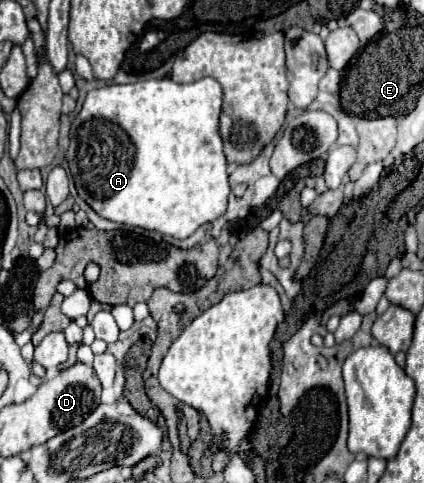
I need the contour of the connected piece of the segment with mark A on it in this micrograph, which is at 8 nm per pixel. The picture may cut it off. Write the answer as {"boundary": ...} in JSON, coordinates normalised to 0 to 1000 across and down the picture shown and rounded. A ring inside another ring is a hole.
{"boundary":[[[375,161],[375,166],[330,166],[307,174],[257,174],[243,182],[224,182],[205,190],[205,203],[196,211],[196,224],[172,244],[167,273],[163,273],[163,306],[158,306],[158,340],[177,377],[177,389],[186,406],[238,447],[262,460],[281,460],[295,468],[323,468],[342,476],[366,476],[389,489],[408,493],[446,493],[469,468],[517,451],[535,431],[535,406],[540,406],[540,377],[535,377],[535,335],[526,319],[526,294],[512,273],[521,232],[521,178],[502,161],[474,161],[450,174],[417,174],[403,161]]]}

